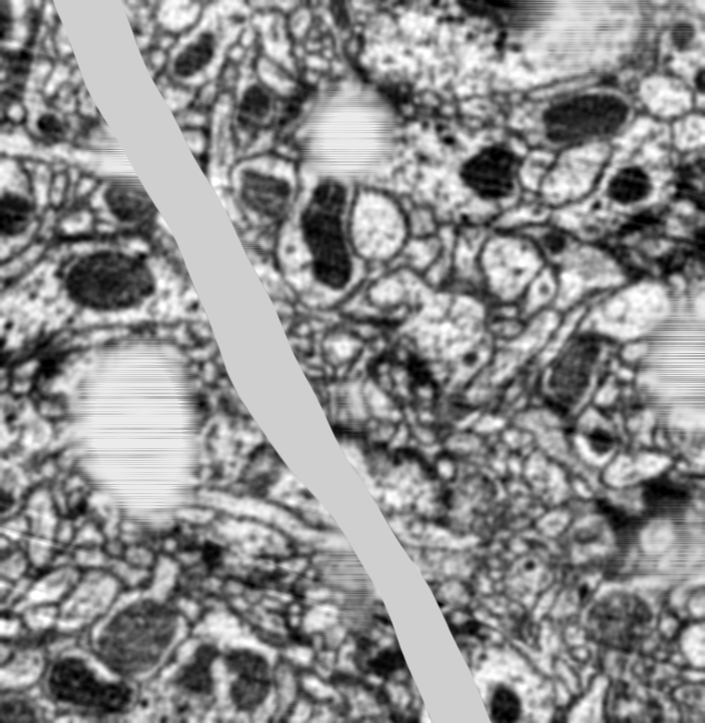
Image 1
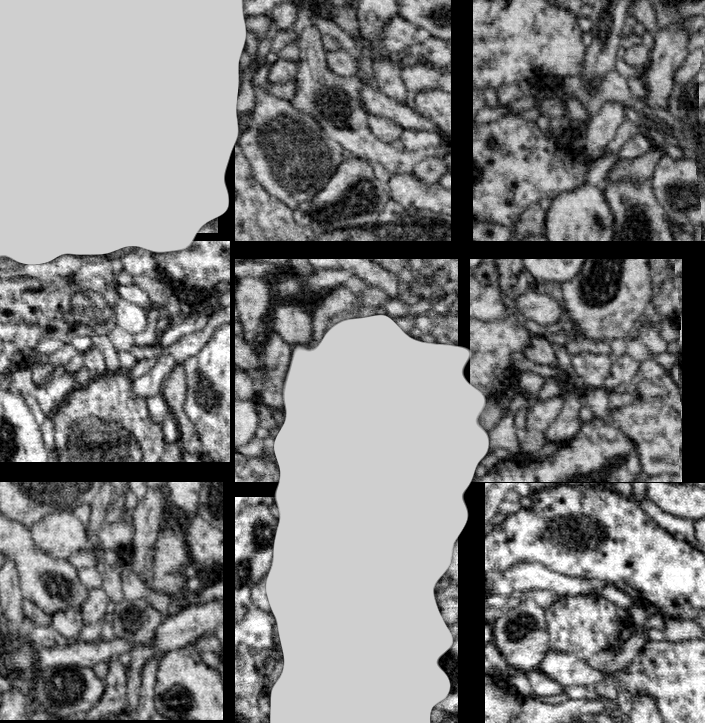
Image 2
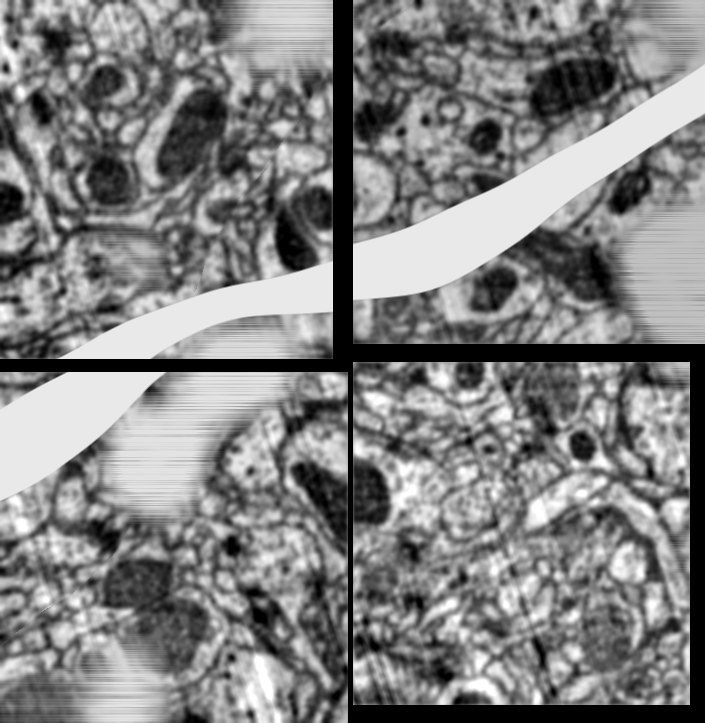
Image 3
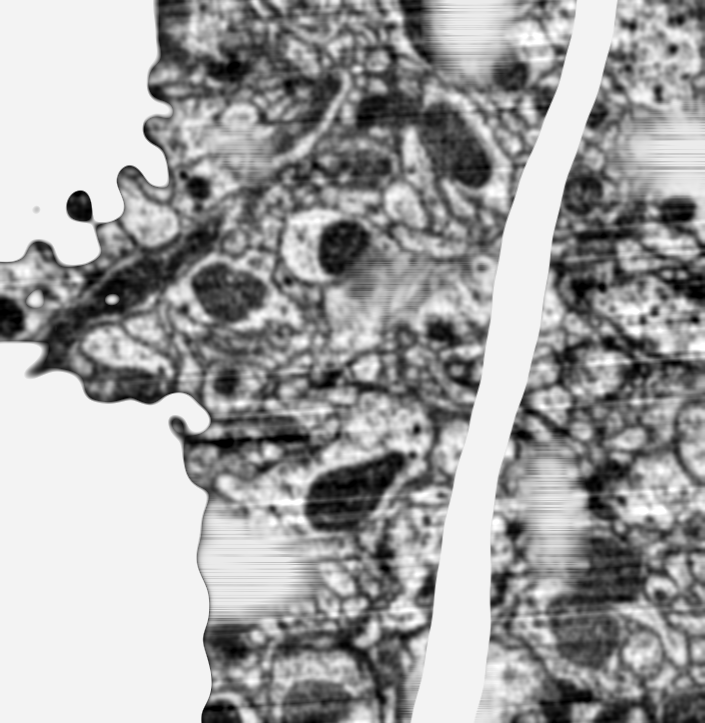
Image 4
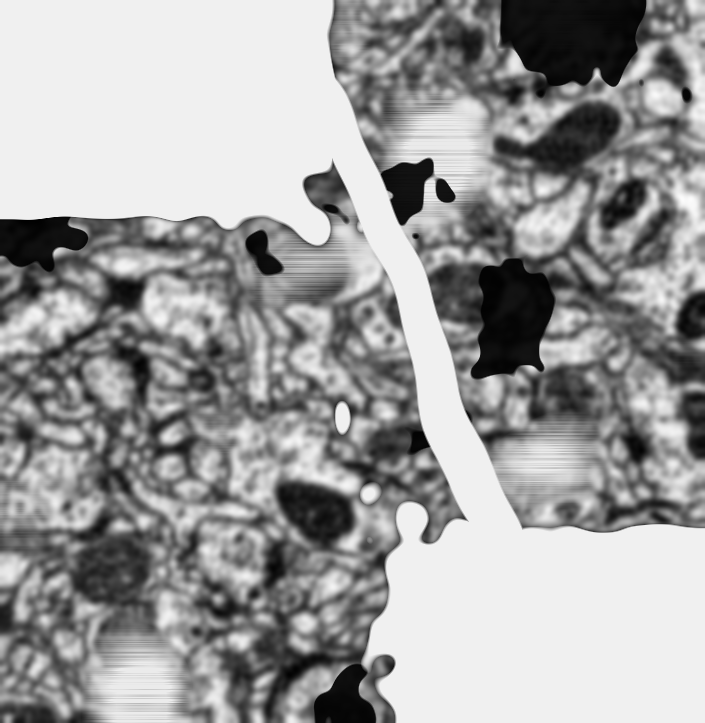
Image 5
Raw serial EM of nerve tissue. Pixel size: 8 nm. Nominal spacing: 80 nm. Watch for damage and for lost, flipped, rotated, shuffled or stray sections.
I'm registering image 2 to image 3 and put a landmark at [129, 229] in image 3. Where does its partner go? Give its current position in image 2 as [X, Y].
[552, 491]

